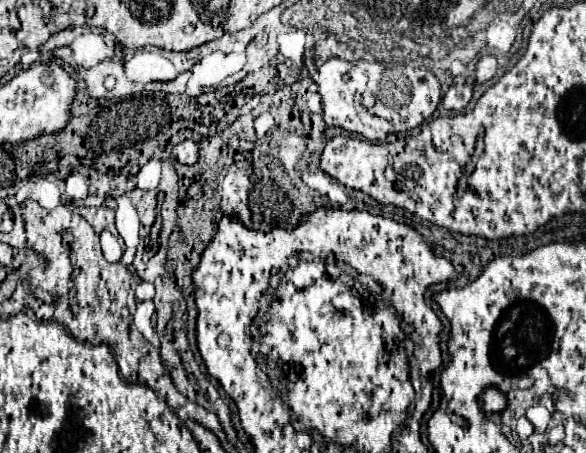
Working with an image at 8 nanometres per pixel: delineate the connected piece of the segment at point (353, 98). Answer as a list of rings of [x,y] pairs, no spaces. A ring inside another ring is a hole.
[[[328,59],[318,69],[318,91],[322,95],[324,121],[328,127],[342,127],[352,133],[364,135],[368,141],[378,141],[380,131],[374,117],[386,119],[392,131],[410,131],[432,117],[440,103],[440,81],[434,73],[404,63],[394,63],[392,67],[384,63],[368,61],[344,61]]]

